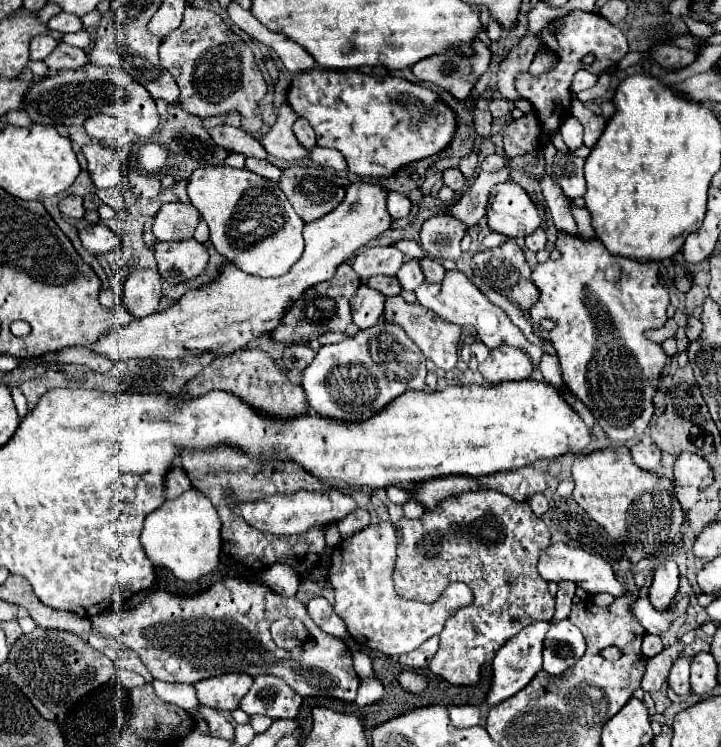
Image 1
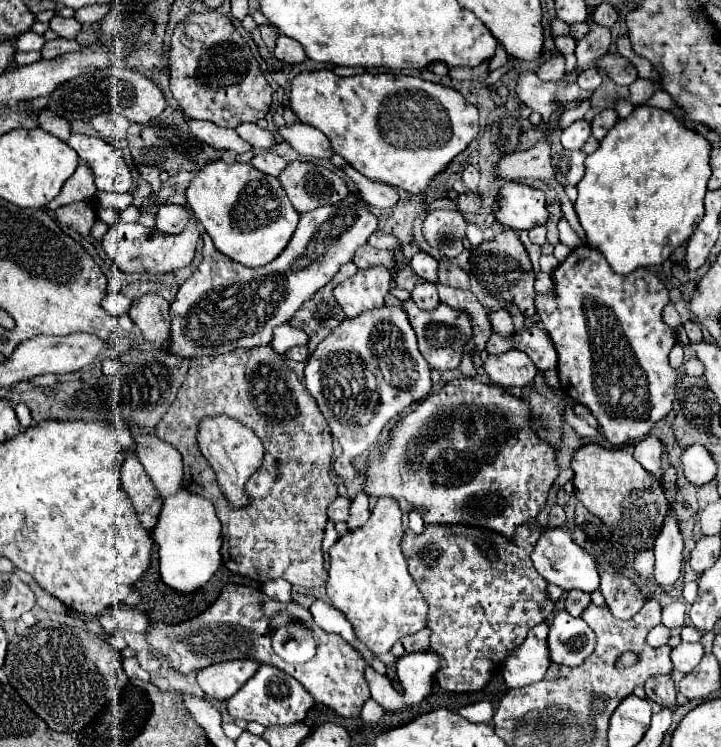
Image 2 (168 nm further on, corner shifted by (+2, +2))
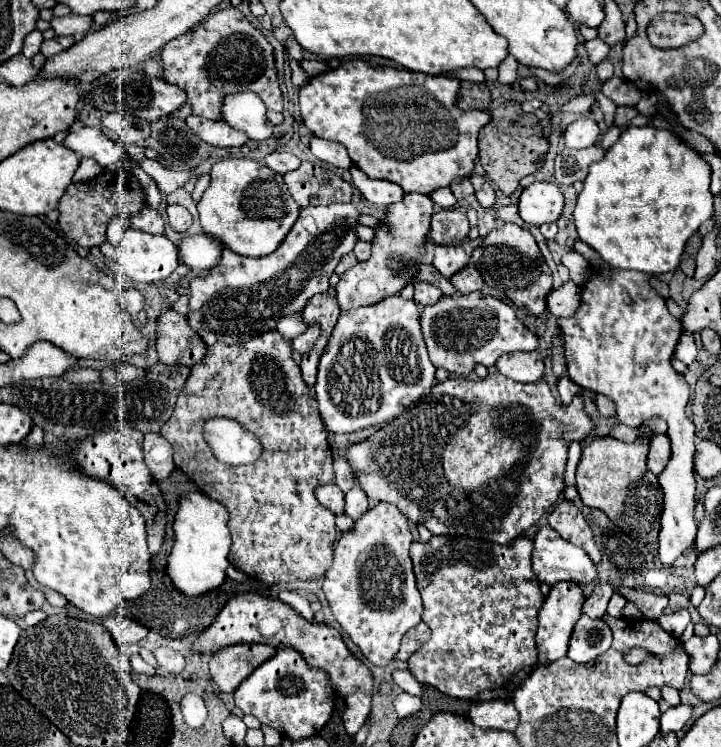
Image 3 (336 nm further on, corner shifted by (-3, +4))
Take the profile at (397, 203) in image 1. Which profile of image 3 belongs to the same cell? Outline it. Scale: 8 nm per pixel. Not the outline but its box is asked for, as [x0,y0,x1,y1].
[350,167,404,207]

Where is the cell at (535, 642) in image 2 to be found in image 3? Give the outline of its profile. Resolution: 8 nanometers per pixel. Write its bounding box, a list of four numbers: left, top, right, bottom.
[536,583,584,665]

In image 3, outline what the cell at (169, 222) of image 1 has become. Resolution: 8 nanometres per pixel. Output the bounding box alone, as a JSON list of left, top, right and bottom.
[166,205,192,233]

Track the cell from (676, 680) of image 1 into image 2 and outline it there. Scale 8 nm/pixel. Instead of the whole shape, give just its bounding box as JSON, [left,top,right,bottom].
[671,643,705,673]

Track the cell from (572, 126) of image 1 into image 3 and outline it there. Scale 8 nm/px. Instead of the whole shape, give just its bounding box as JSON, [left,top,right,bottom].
[564,117,600,149]

